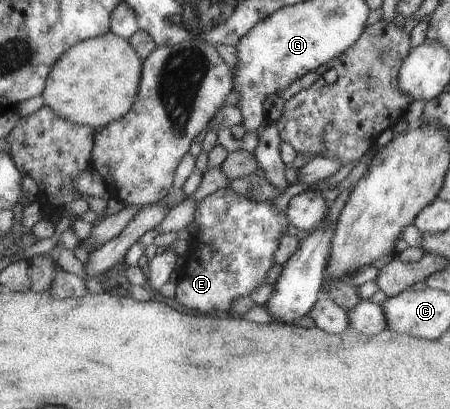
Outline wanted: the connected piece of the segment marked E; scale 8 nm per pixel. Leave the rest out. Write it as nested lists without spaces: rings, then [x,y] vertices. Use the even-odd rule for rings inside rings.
[[[226,186],[196,201],[191,223],[198,230],[192,234],[190,240],[183,243],[182,254],[186,259],[174,281],[176,287],[173,298],[184,310],[206,315],[224,315],[238,296],[249,296],[254,288],[264,282],[266,272],[274,263],[272,258],[274,250],[278,248],[278,240],[284,235],[288,224],[286,215],[280,212],[272,201],[256,202],[236,194]]]

